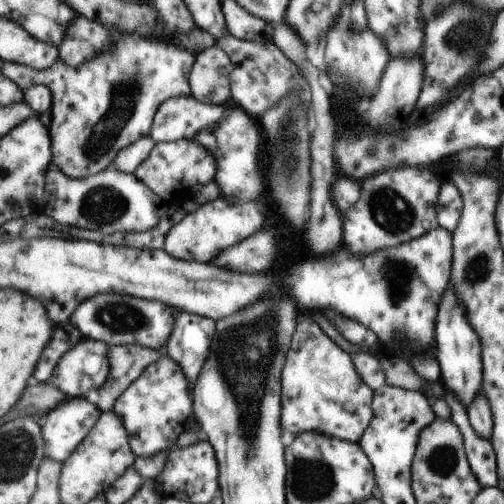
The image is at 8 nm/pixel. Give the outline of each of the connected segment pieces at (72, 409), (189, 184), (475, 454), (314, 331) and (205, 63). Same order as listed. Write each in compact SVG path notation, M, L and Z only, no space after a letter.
M85 397L67 398L44 417L47 455L64 462L96 424L101 410Z
M184 139L156 143L150 154L134 169L133 173L166 204L172 204L179 200L192 200L203 186L212 182L216 174L216 163L203 146L195 140Z
M449 389L445 398L451 408L450 420L456 423L462 433L465 451L472 472L476 475L481 488L496 487L498 482L497 458L490 440L478 437L470 424L466 408L461 405Z
M310 314L300 318L281 372L282 432L296 436L302 430L320 430L327 437L359 442L373 417L374 391L355 371L351 357L324 334Z
M218 46L198 53L191 68L191 95L213 105L228 102L232 69L229 56Z

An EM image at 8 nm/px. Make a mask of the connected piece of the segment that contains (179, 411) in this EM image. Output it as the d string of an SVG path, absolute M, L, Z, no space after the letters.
M162 353L162 356L155 360L152 364L149 364L146 367L146 370L142 372L142 374L134 381L130 386L116 399L115 405L113 406L113 411L117 417L122 419L124 423L125 429L130 433L128 435L129 445L131 446L132 452L135 456L142 456L144 458L150 458L150 456L154 456L155 454L160 454L160 452L166 452L172 450L176 444L176 440L178 440L178 436L182 434L186 430L187 426L187 418L192 415L194 410L194 400L192 396L192 386L190 384L190 380L186 374L184 374L184 368L180 366L175 360L172 360L168 355Z

